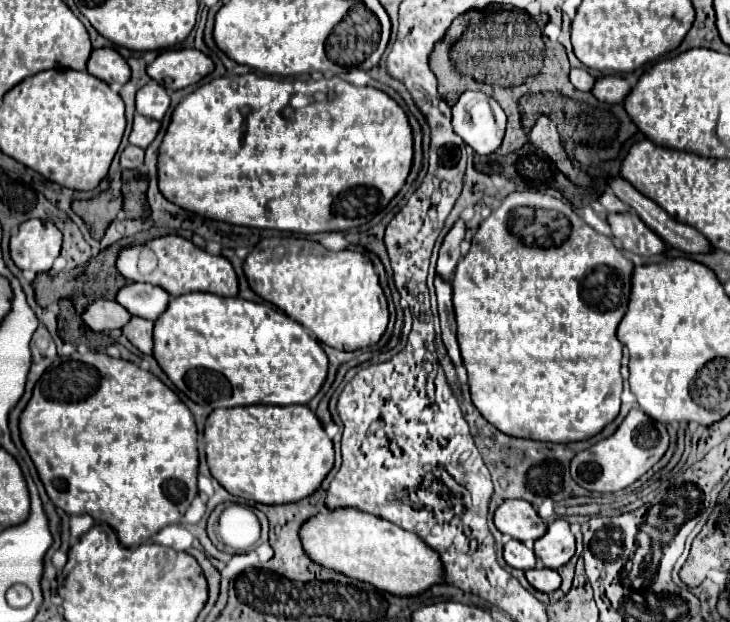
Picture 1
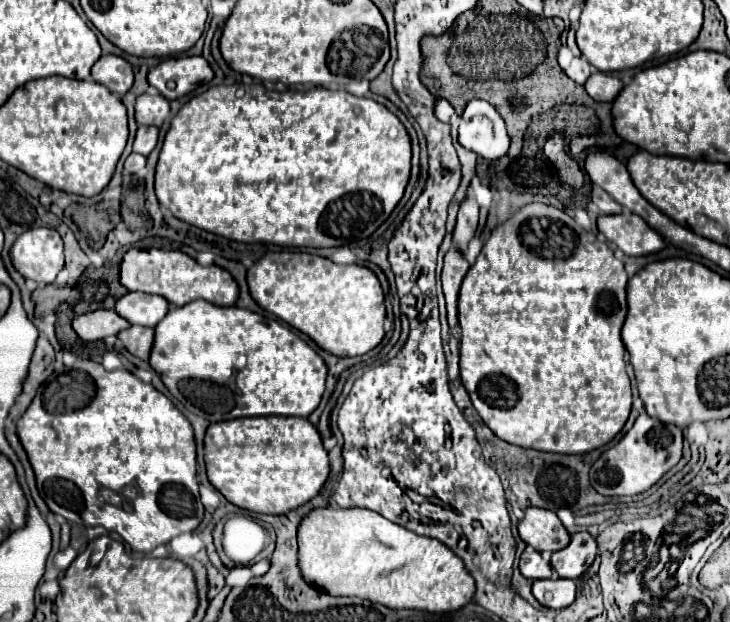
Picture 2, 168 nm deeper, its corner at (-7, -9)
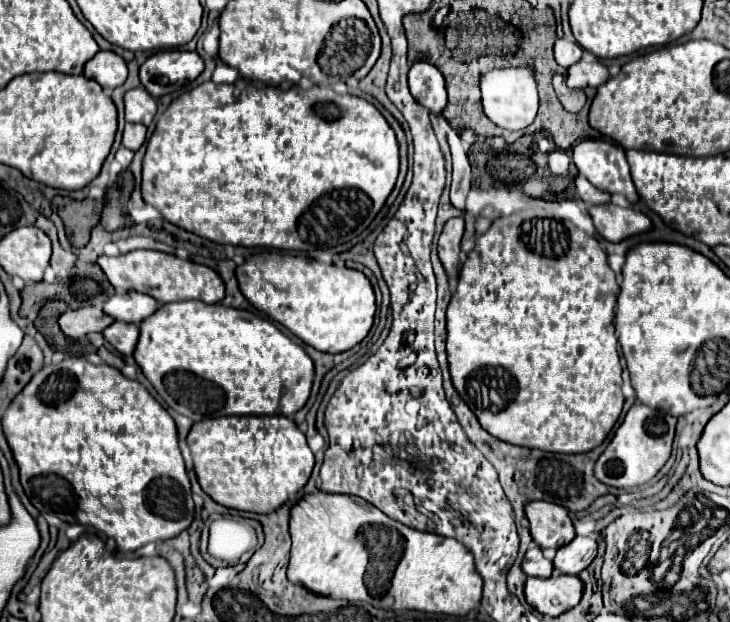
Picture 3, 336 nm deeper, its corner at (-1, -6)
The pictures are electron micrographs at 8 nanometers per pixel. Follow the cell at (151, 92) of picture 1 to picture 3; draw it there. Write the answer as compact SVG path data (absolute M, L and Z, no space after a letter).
M142 86L128 90L124 94L124 104L126 104L126 122L140 122L148 126L156 114L156 102Z

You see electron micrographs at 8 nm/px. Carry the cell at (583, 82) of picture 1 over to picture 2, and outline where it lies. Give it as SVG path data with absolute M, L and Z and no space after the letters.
M580 55L580 57L574 57L572 63L570 63L564 71L566 71L566 75L568 75L570 79L574 79L574 81L580 83L580 85L586 83L588 75L592 75L592 67L590 67L590 63L588 63L582 55Z

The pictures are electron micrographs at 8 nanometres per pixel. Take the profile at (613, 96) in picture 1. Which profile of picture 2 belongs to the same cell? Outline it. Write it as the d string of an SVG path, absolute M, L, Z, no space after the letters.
M592 73L586 81L586 91L596 101L614 101L614 97L622 91L622 81L618 77L606 75L606 73Z

